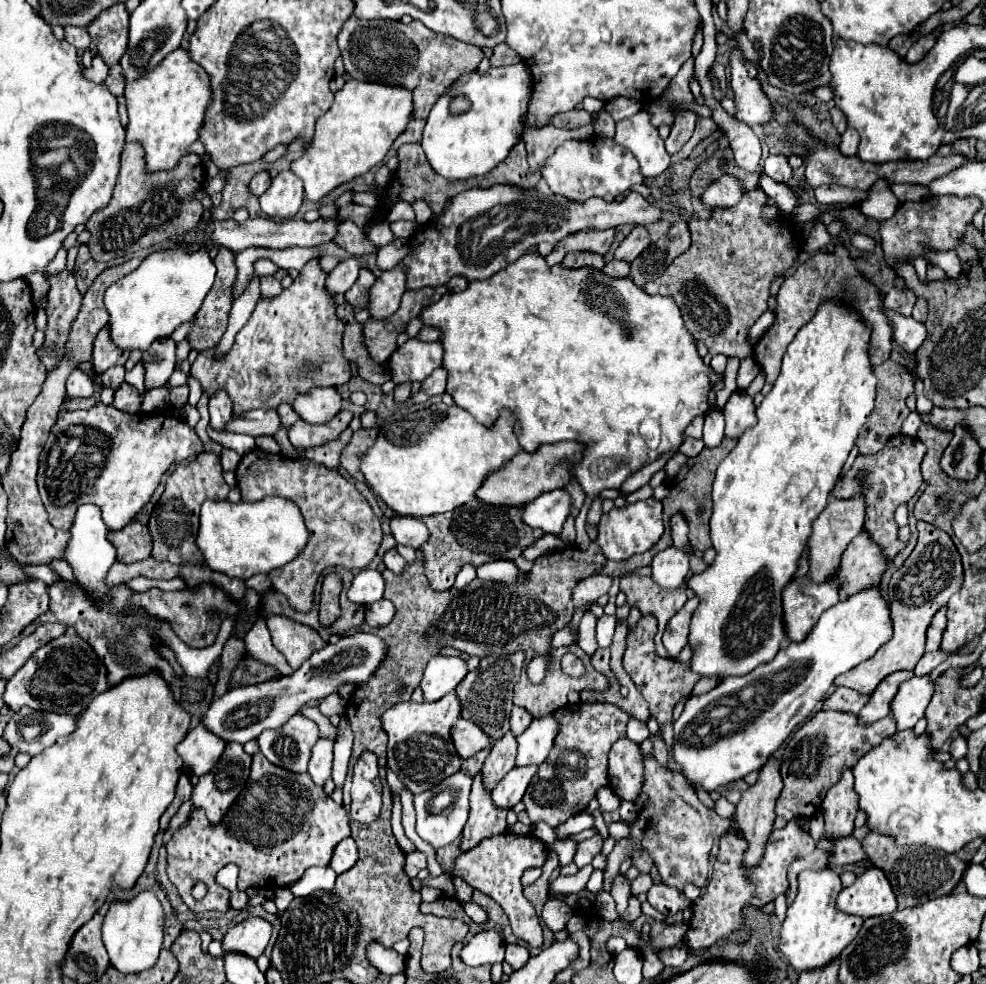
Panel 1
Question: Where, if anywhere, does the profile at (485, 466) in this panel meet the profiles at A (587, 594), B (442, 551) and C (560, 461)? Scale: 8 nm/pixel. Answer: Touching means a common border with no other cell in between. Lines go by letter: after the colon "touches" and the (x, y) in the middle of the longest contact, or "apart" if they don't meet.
A: apart
B: touches (448, 510)
C: touches (492, 470)

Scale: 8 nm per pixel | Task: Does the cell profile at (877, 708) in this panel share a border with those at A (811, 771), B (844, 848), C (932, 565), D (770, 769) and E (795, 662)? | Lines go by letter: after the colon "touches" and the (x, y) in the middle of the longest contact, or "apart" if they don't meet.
A: touches (872, 722)
B: apart
C: touches (887, 676)
D: apart
E: apart

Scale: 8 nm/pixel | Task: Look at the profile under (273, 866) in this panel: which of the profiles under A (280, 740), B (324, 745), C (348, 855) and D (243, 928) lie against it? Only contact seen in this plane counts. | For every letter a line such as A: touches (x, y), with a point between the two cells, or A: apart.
A: touches (280, 766)
B: touches (313, 780)
C: touches (335, 847)
D: apart

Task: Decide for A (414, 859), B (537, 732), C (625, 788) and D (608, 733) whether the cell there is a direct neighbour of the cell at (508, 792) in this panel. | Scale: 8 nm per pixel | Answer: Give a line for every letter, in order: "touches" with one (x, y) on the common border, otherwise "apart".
A: apart
B: touches (526, 765)
C: apart
D: touches (529, 783)

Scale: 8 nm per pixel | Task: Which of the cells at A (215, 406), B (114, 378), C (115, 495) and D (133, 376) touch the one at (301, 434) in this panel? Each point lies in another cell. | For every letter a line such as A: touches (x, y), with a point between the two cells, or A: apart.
A: apart
B: apart
C: apart
D: apart

